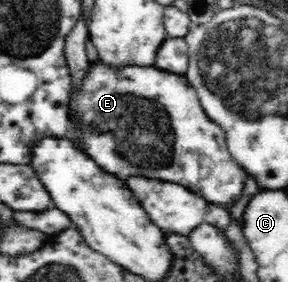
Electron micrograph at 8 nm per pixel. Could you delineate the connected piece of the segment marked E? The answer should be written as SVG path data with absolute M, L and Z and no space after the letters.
M171 37L165 38L157 48L153 66L135 63L109 66L99 58L88 65L69 91L69 127L76 136L75 144L79 144L79 149L119 179L149 177L184 185L207 203L215 202L226 209L227 204L240 199L248 175L230 154L223 128L207 116L195 86L187 80L188 61L187 42L184 38Z

